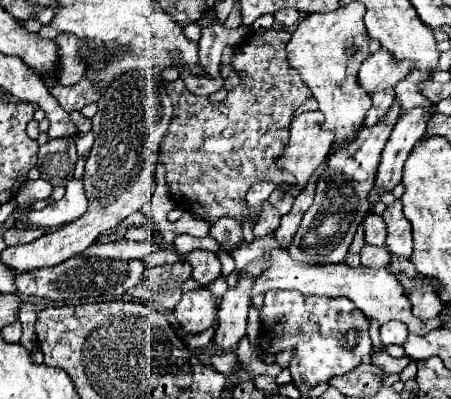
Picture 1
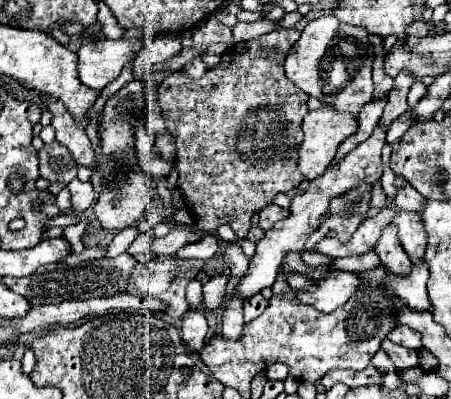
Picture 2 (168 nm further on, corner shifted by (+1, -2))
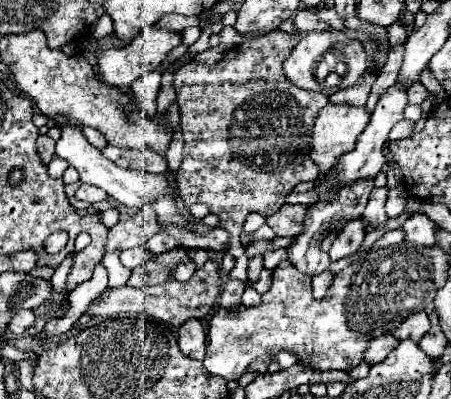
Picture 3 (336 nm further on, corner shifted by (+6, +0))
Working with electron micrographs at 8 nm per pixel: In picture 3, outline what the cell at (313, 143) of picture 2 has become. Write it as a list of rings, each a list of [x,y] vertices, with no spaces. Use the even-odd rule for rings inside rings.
[[[325,105],[313,127],[313,151],[311,159],[327,173],[341,153],[349,153],[355,147],[355,139],[365,131],[369,123],[365,107],[353,105]]]

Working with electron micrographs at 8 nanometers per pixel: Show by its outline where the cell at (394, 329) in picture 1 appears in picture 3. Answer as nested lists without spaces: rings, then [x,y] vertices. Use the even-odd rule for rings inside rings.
[[[421,311],[421,313],[409,315],[409,317],[393,331],[393,335],[395,335],[397,339],[401,339],[401,341],[405,341],[405,339],[419,341],[427,331],[429,331],[429,317],[427,317],[425,311]]]

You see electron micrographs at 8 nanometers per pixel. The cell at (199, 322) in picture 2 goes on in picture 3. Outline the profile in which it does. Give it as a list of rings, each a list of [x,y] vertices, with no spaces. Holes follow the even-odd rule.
[[[189,319],[179,327],[179,349],[183,355],[189,355],[191,359],[201,361],[205,357],[207,347],[207,333],[199,319]]]

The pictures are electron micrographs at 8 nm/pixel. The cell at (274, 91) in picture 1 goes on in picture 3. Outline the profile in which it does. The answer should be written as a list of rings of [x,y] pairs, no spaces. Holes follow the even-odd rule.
[[[271,31],[261,39],[253,39],[253,47],[241,45],[237,47],[237,51],[229,51],[225,59],[215,65],[189,63],[175,73],[175,91],[181,109],[181,129],[185,137],[185,159],[175,173],[179,195],[183,197],[187,207],[193,203],[205,203],[213,209],[215,215],[221,217],[221,227],[231,235],[229,253],[237,259],[237,265],[233,267],[229,277],[243,281],[245,287],[249,285],[249,259],[245,255],[245,247],[241,247],[239,237],[243,233],[247,215],[253,211],[265,217],[277,213],[287,203],[285,199],[295,189],[295,185],[315,181],[319,177],[319,167],[313,163],[313,159],[309,159],[309,151],[315,117],[319,109],[329,103],[329,97],[323,93],[305,91],[285,79],[283,61],[299,39],[301,33],[287,35],[283,31]]]

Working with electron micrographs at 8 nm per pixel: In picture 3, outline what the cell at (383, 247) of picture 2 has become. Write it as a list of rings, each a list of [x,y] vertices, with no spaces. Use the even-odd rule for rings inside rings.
[[[375,187],[375,189],[369,193],[367,209],[365,209],[365,213],[363,213],[363,219],[365,219],[369,225],[379,227],[381,223],[387,221],[385,199],[387,199],[387,187]]]

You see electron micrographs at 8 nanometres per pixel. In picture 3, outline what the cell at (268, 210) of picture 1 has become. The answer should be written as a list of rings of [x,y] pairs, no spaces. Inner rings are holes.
[[[283,205],[275,215],[267,217],[267,225],[275,231],[277,237],[297,237],[303,231],[305,223],[305,205]]]

